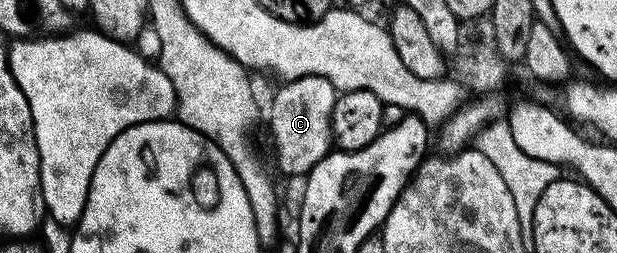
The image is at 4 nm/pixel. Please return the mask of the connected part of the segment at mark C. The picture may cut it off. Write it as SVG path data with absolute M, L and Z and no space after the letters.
M303 76L279 86L268 108L268 128L272 131L276 164L286 175L304 178L333 147L332 111L338 90L324 76Z

